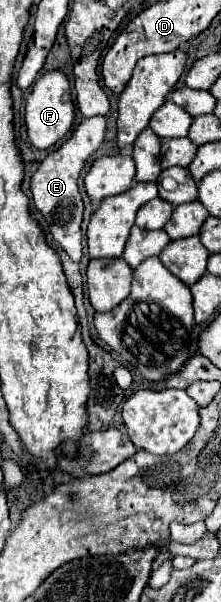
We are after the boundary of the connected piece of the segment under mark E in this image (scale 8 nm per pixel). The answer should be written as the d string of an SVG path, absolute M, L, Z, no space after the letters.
M92 117L84 119L76 131L70 135L68 141L62 143L54 153L46 155L46 159L40 163L38 171L32 175L30 181L30 191L32 191L32 201L36 209L42 213L42 217L48 223L48 229L54 237L54 241L68 253L68 257L78 263L82 257L82 195L78 191L78 177L84 167L84 163L90 159L90 155L102 145L106 133L106 119L104 117Z

